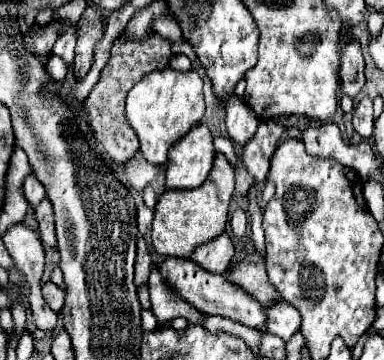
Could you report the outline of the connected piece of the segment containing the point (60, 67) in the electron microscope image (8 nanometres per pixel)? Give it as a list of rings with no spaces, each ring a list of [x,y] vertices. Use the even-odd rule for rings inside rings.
[[[50,55],[50,57],[48,57],[46,73],[48,73],[54,81],[64,81],[66,71],[68,71],[68,67],[66,67],[66,63],[64,63],[58,55]]]

